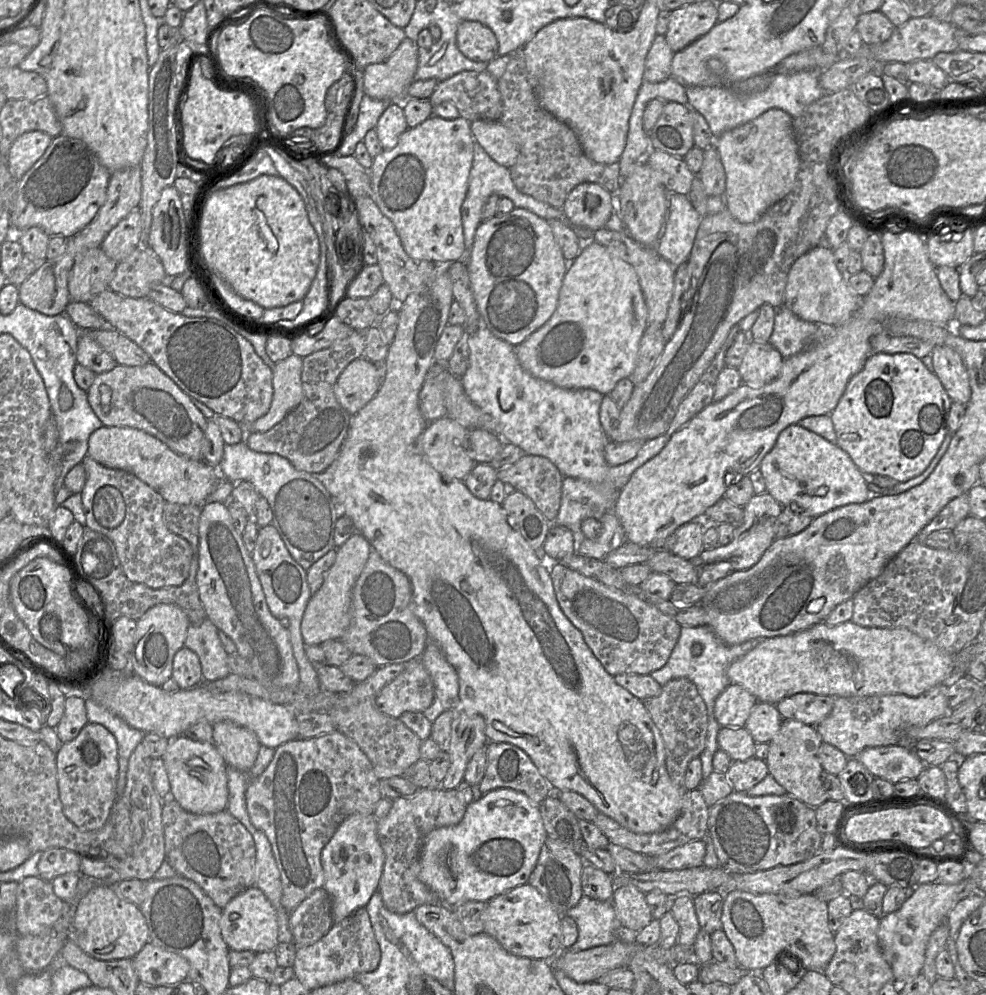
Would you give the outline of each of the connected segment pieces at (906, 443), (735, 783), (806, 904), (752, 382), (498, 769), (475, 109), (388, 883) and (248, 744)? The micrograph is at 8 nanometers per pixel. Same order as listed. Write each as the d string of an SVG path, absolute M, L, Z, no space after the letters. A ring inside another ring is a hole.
M873 353L866 360L863 368L850 379L837 406L830 413L837 437L836 444L849 455L851 460L864 475L884 475L895 479L897 482L907 481L924 472L934 456L937 454L945 436L948 433L948 414L952 402L953 401L948 396L939 378L927 369L921 359L917 358L913 354Z
M753 757L732 761L726 775L734 791L747 792L769 775L769 771L765 760Z
M734 890L724 896L721 922L722 930L735 949L739 966L750 972L761 972L783 952L787 952L783 956L790 956L789 962L786 961L787 967L804 966L808 971L824 972L836 950L835 934L828 925L828 905L814 894L790 897L784 894L756 895Z
M751 340L742 363L737 368L742 383L758 388L775 380L781 372L784 360L781 353L769 342Z
M488 742L486 748L485 773L478 784L482 794L496 788L510 788L524 793L536 805L553 794L551 784L539 773L537 767L522 749L507 742Z
M485 70L462 71L438 83L429 98L433 107L444 101L452 102L460 115L470 123L476 120L499 121L502 115L502 98L498 82Z
M428 787L393 801L389 813L377 821L377 837L384 852L384 866L378 890L385 907L397 914L414 912L424 904L441 904L438 896L419 879L419 855L423 840L432 830L457 825L466 811L457 789Z
M230 721L213 724L213 743L227 766L242 772L251 770L261 747L252 730Z

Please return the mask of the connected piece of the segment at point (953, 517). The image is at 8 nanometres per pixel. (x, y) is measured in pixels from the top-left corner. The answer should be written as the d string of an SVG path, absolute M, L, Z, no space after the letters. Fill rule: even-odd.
M963 493L949 501L941 511L917 534L915 540L923 540L934 531L952 530L962 519L969 515L968 494Z

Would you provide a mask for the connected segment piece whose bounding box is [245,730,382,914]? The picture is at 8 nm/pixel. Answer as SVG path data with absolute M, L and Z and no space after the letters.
M338 730L308 739L297 738L274 750L268 767L250 782L245 799L251 823L266 835L271 844L282 881L281 904L291 914L316 889L324 887L321 853L340 824L354 814L374 814L382 794L380 780L368 757L353 740Z

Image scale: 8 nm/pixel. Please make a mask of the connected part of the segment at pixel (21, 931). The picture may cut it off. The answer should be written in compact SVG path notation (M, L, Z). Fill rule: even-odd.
M26 877L17 885L16 891L16 933L18 935L38 935L52 926L61 916L64 903L59 899L52 884L38 877Z

